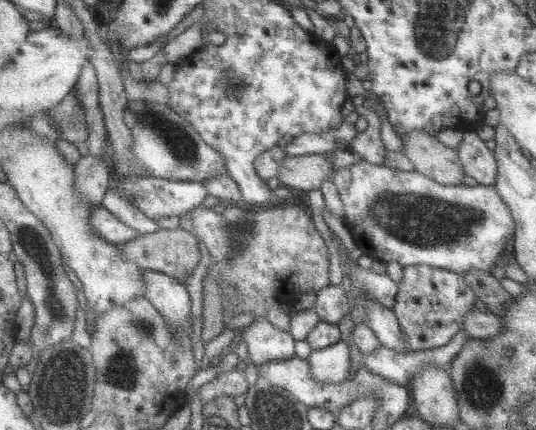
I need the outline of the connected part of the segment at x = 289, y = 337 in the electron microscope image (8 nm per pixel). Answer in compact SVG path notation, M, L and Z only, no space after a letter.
M267 317L253 319L241 328L234 341L247 344L249 358L258 367L269 361L286 361L296 357L296 339L289 330L275 327Z

